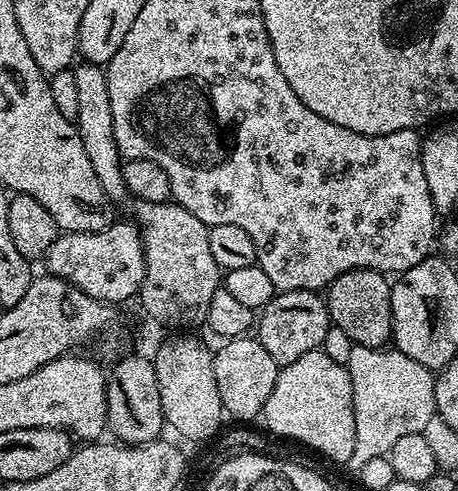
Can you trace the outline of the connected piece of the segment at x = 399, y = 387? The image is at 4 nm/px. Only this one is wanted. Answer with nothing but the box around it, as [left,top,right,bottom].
[345,345,436,472]

